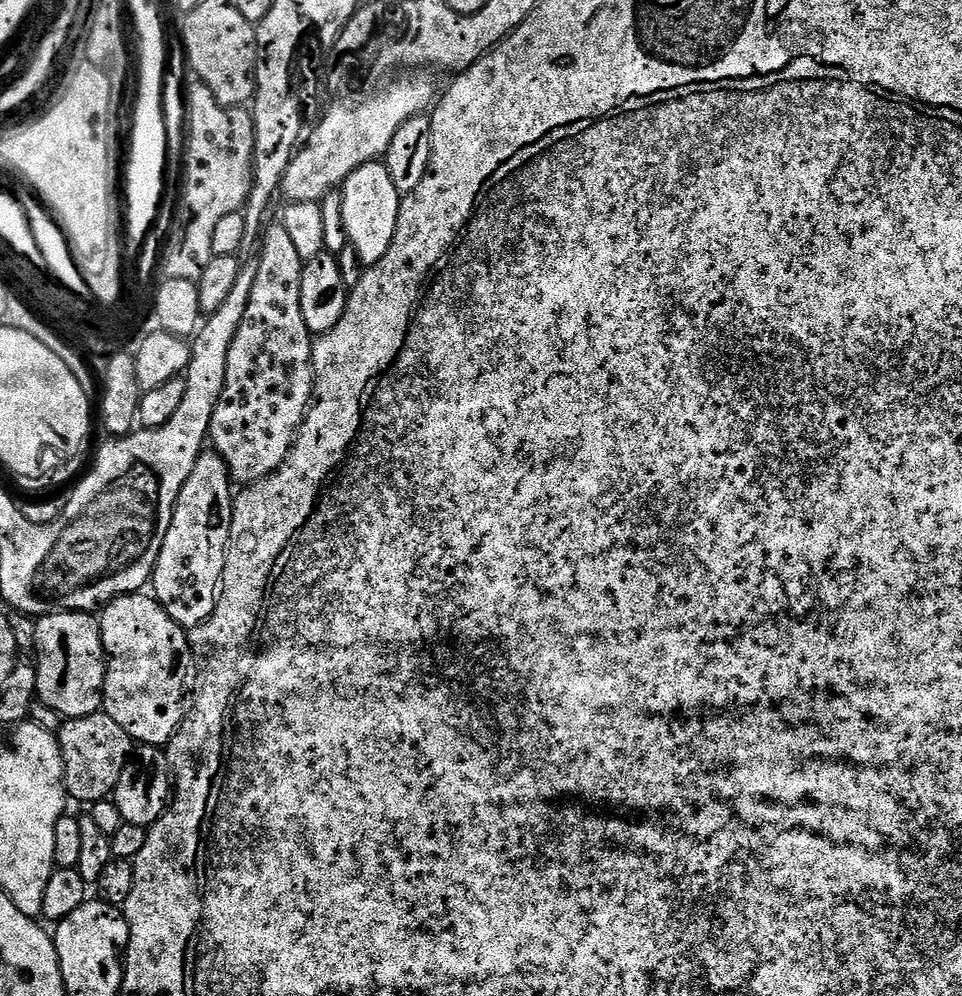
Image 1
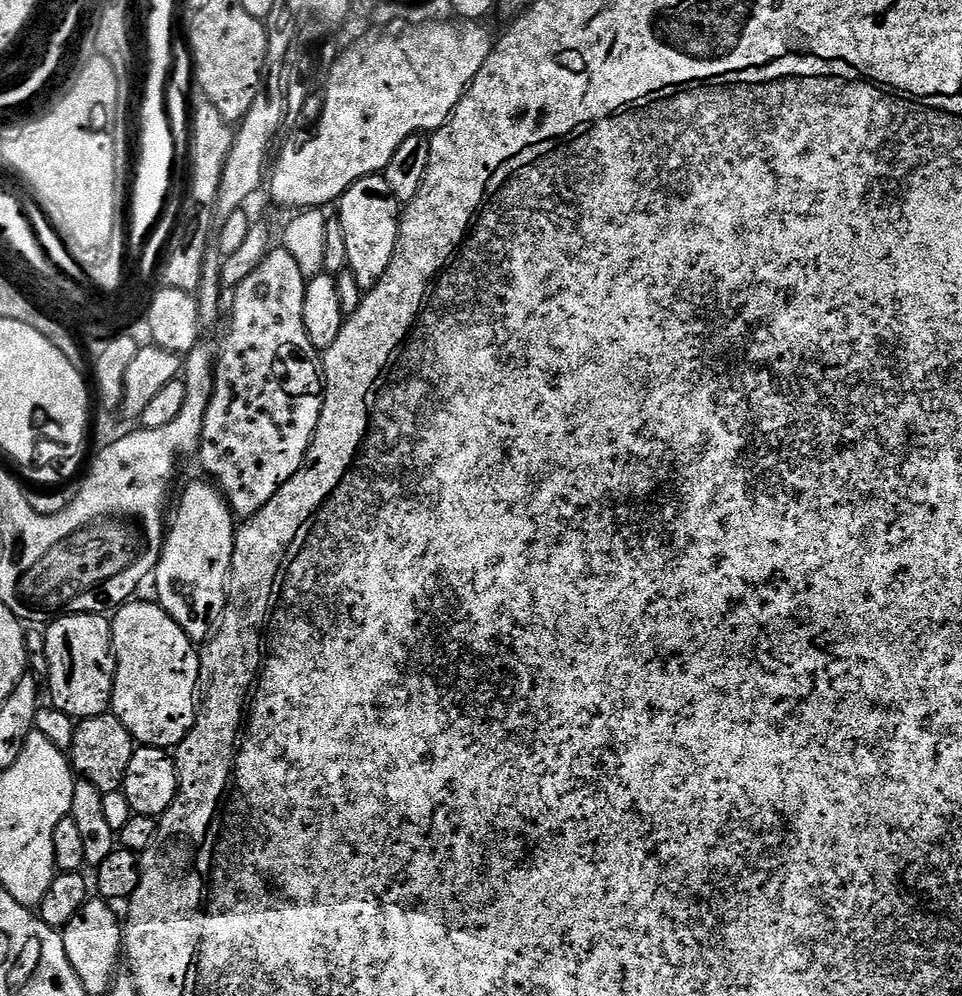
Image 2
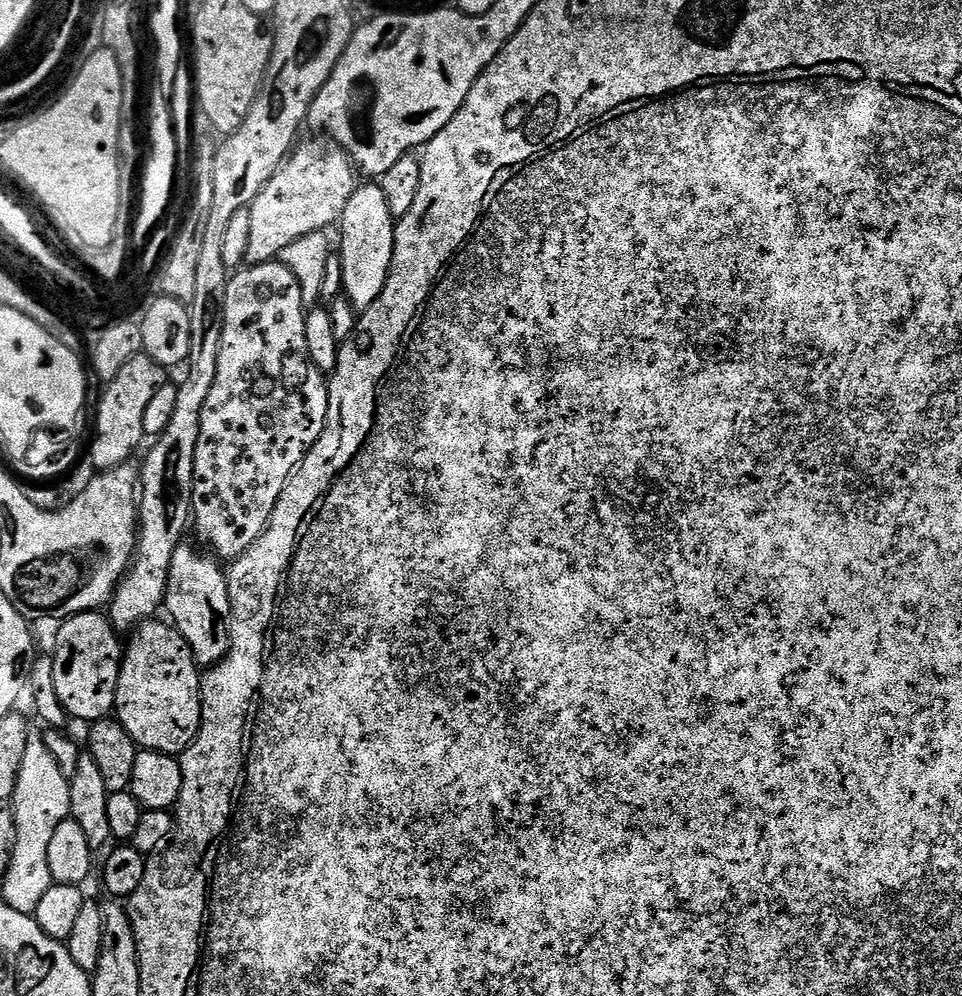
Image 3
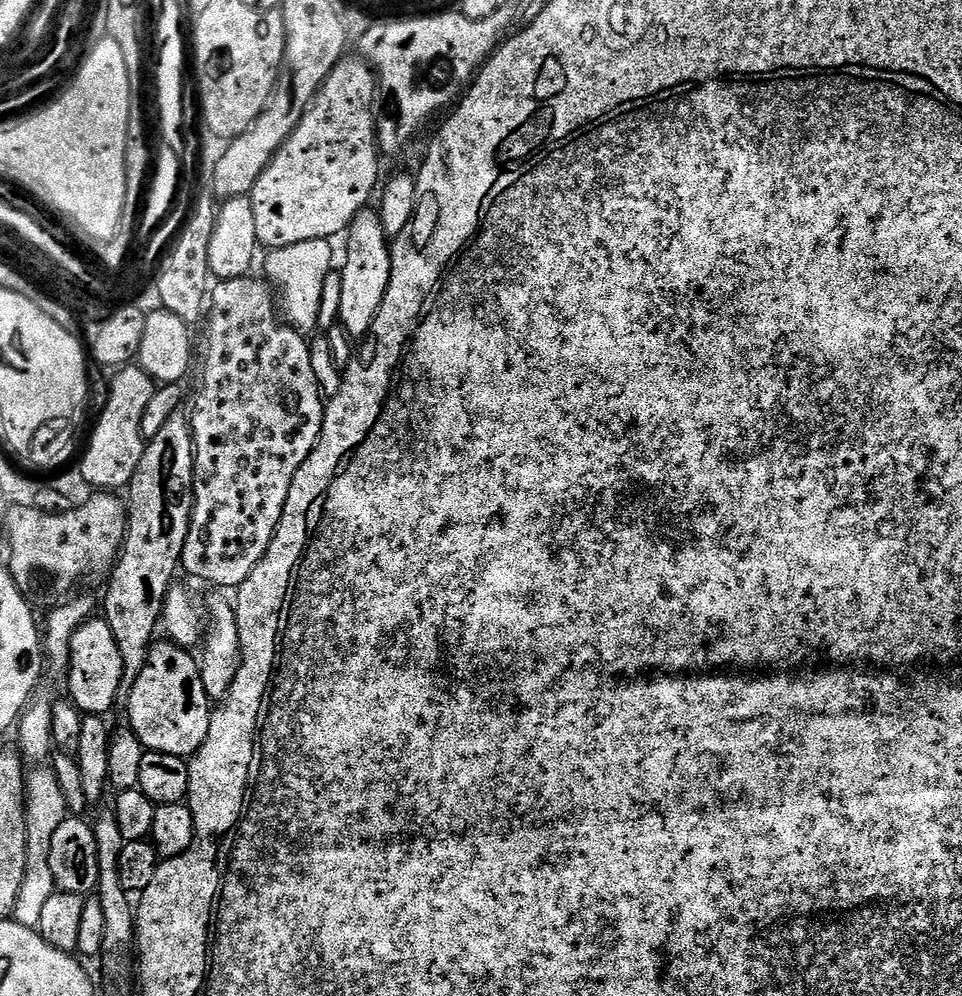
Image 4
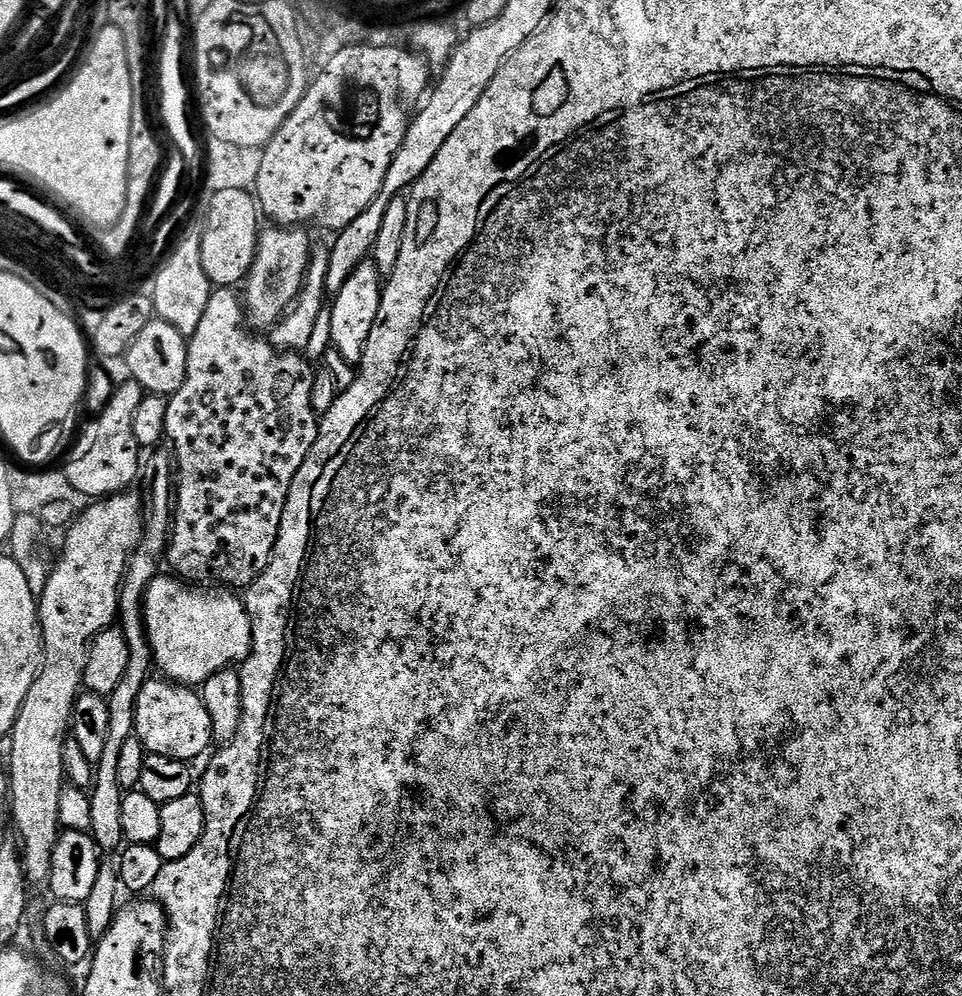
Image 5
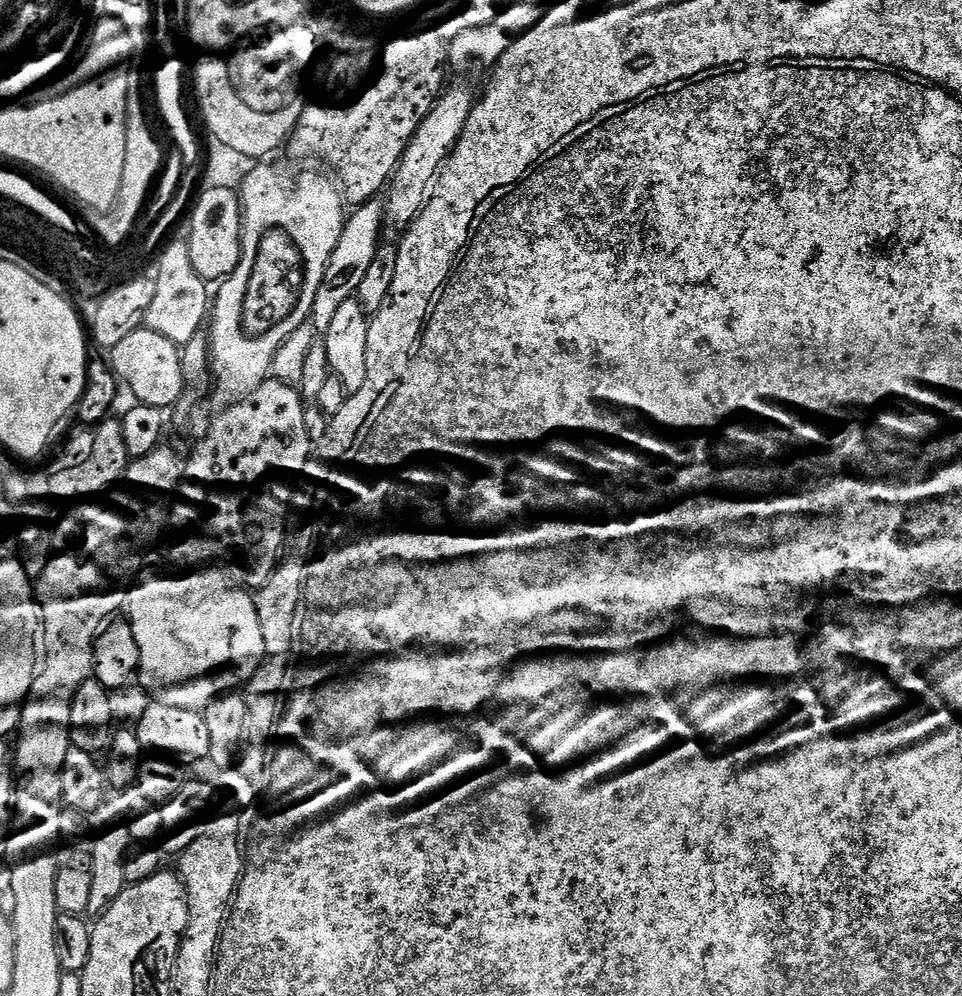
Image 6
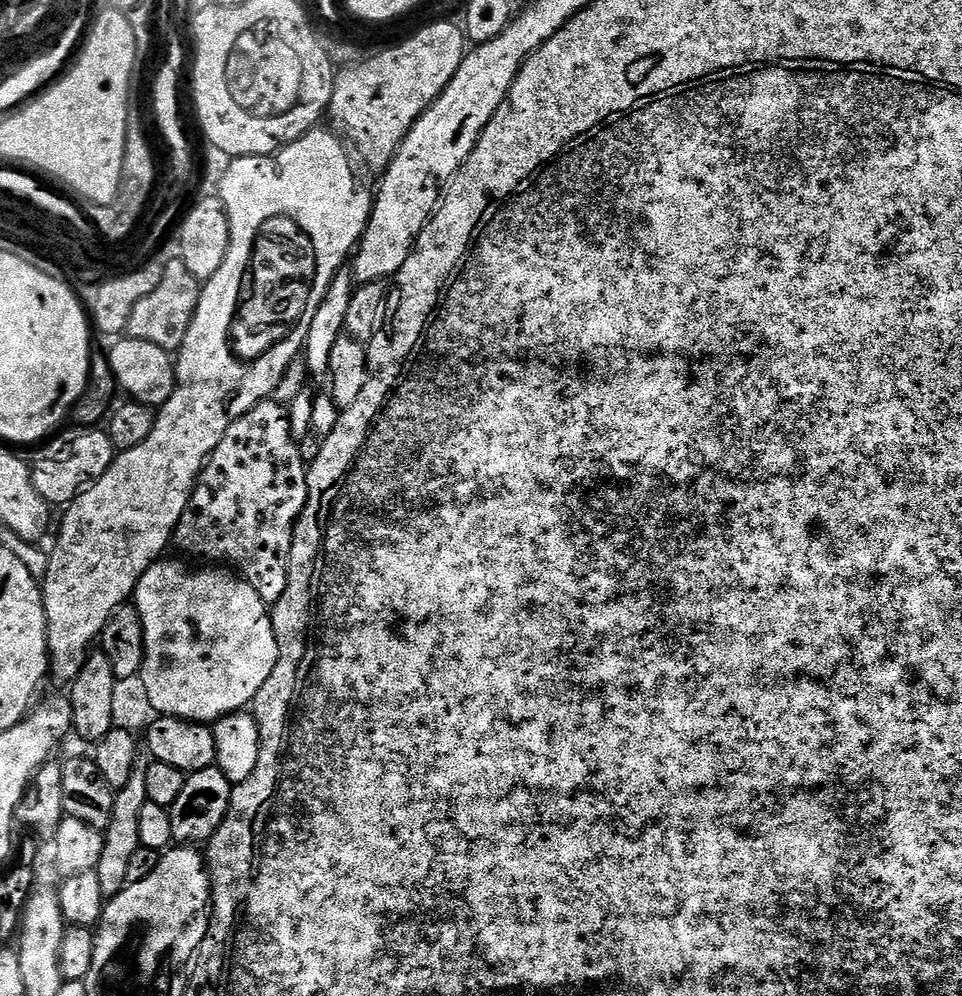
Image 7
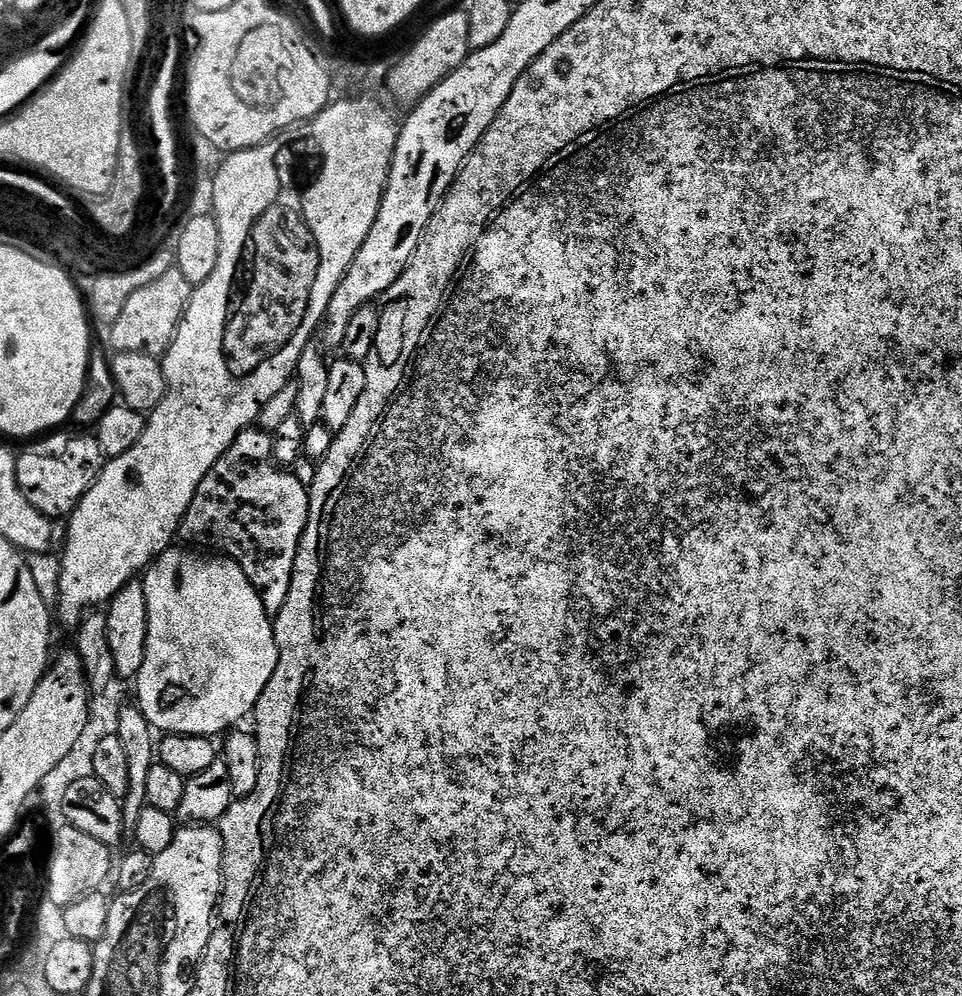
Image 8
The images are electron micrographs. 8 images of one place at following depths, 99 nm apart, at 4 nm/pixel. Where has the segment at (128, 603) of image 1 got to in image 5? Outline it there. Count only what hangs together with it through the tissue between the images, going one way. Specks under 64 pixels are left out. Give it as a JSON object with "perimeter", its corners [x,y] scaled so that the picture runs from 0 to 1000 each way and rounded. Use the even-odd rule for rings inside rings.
{"perimeter":[[[155,681],[148,689],[141,706],[140,739],[150,746],[159,759],[172,759],[200,765],[221,746],[218,717],[212,708],[211,698],[195,689],[188,689],[174,681]]]}

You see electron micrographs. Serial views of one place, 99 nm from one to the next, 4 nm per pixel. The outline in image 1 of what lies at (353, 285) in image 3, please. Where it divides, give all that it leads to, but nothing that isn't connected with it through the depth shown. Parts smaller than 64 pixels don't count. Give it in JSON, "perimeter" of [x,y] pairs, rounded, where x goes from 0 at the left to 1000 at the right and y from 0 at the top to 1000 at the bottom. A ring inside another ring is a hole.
{"perimeter":[[[395,161],[372,167],[372,171],[368,171],[358,181],[352,195],[362,244],[371,253],[375,266],[386,267],[397,263],[397,259],[401,259],[401,251],[405,251],[405,243],[410,243],[418,200],[418,195],[405,179],[405,171]]]}

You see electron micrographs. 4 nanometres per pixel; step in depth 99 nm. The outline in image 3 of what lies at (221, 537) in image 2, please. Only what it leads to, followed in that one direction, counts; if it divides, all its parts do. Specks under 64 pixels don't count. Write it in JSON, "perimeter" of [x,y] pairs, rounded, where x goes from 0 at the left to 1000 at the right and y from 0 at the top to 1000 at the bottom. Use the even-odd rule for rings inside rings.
{"perimeter":[[[189,544],[185,552],[181,552],[169,609],[173,614],[175,610],[174,621],[198,649],[205,668],[223,669],[237,658],[237,650],[241,644],[237,580],[228,561],[213,556],[207,549],[204,550],[199,550],[195,544]]]}

